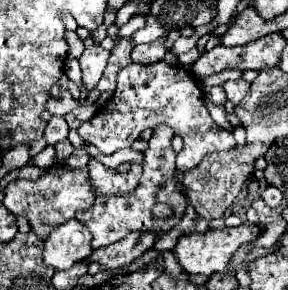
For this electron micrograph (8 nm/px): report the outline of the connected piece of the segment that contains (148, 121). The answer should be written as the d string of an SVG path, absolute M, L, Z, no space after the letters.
M160 60L156 64L148 64L148 66L144 66L144 64L130 64L130 66L122 68L118 72L118 86L114 90L112 100L106 106L102 106L90 120L86 120L84 124L80 124L78 134L80 134L82 140L94 144L102 154L114 154L120 148L132 146L132 142L140 136L142 130L156 128L160 124L168 124L174 130L174 134L178 134L184 140L184 148L176 156L176 168L182 170L182 172L188 172L192 166L196 166L200 162L200 158L204 158L210 152L216 152L216 150L232 150L232 146L236 146L234 136L228 130L220 128L212 120L212 116L210 116L210 112L206 108L204 92L198 86L198 80L194 78L194 74L188 72L180 64L178 66L172 66L172 64L164 62L164 60Z

